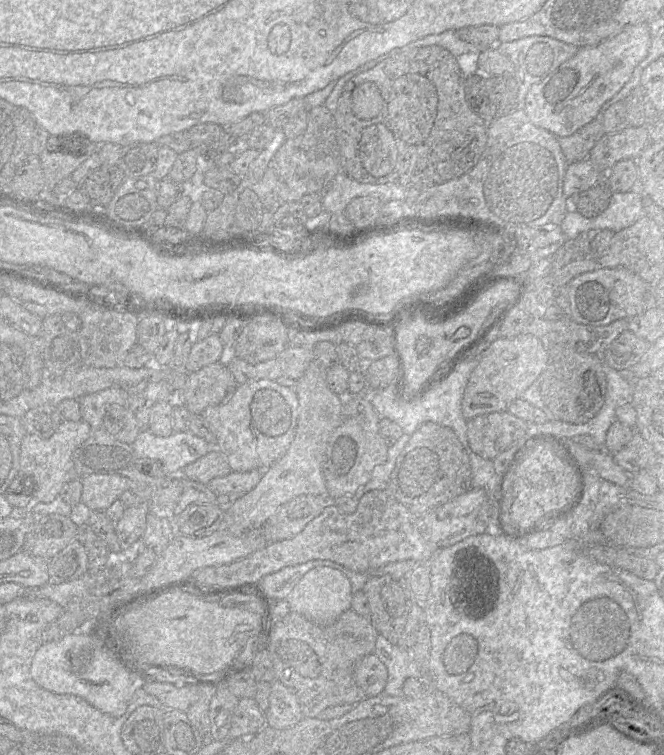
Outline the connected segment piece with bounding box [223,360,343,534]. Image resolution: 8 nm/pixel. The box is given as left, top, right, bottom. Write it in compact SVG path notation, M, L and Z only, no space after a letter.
M313 360L302 377L296 380L294 390L298 397L299 415L293 441L285 454L275 461L270 467L264 470L259 483L236 502L224 507L224 527L232 534L243 534L245 531L254 528L262 528L267 520L276 511L296 496L311 494L327 497L327 488L322 473L322 464L328 440L333 431L342 422L343 397L330 390L325 378L325 371L315 360Z

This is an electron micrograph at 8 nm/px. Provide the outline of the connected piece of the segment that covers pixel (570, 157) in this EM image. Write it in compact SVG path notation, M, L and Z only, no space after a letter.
M603 114L571 136L558 138L561 150L569 163L588 159L595 144L605 135Z

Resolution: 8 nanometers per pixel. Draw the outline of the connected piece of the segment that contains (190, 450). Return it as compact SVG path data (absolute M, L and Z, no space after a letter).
M141 430L132 447L137 456L159 461L166 475L181 475L189 464L206 455L212 444L189 431L174 431L167 437Z

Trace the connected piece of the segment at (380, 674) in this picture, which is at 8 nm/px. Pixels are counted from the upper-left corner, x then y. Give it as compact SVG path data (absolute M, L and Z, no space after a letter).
M374 654L364 656L355 666L353 678L367 697L383 693L387 681L387 667Z

